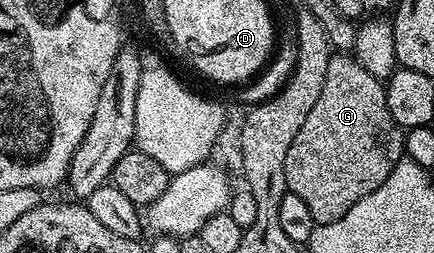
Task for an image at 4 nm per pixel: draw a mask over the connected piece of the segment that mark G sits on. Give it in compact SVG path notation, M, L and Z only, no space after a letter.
M334 52L327 63L323 91L315 107L311 107L307 119L303 119L299 135L295 135L295 139L291 139L291 147L287 147L285 183L288 192L303 199L303 204L311 210L311 219L315 219L317 226L335 223L343 219L343 215L347 215L347 211L351 211L359 199L371 195L375 187L383 187L383 179L391 175L393 168L404 157L405 135L401 125L391 119L382 78L371 75L371 71L365 70L356 57Z

